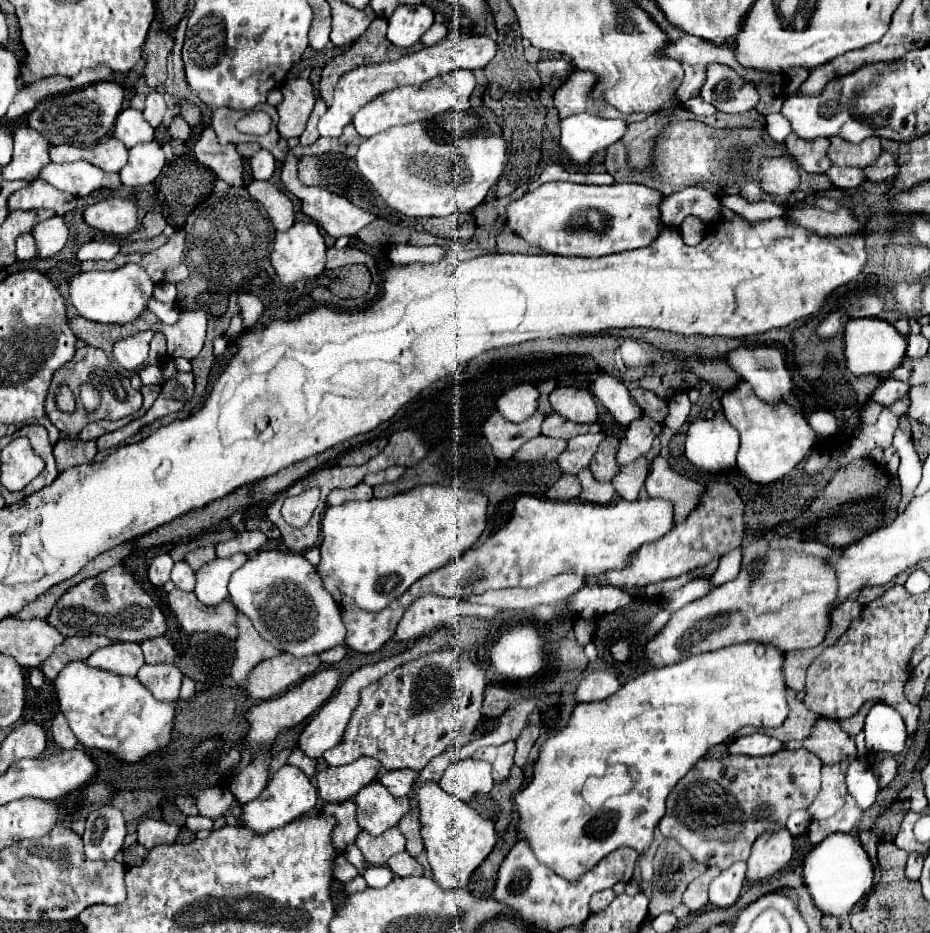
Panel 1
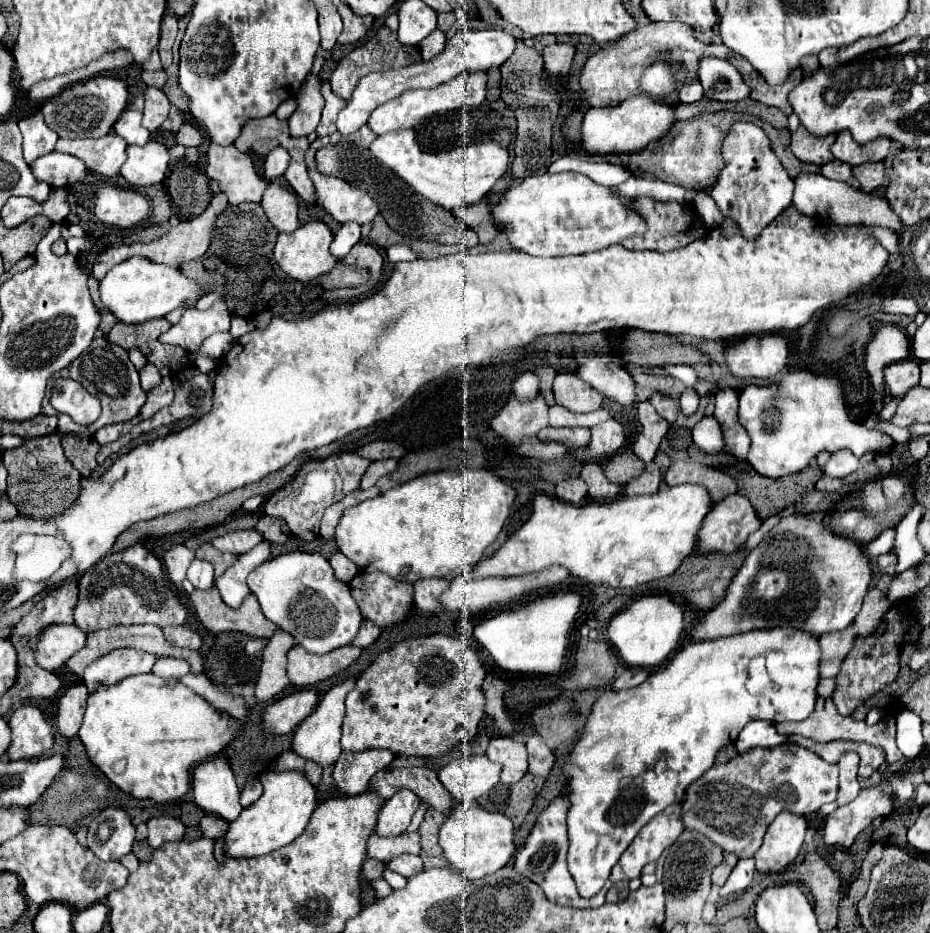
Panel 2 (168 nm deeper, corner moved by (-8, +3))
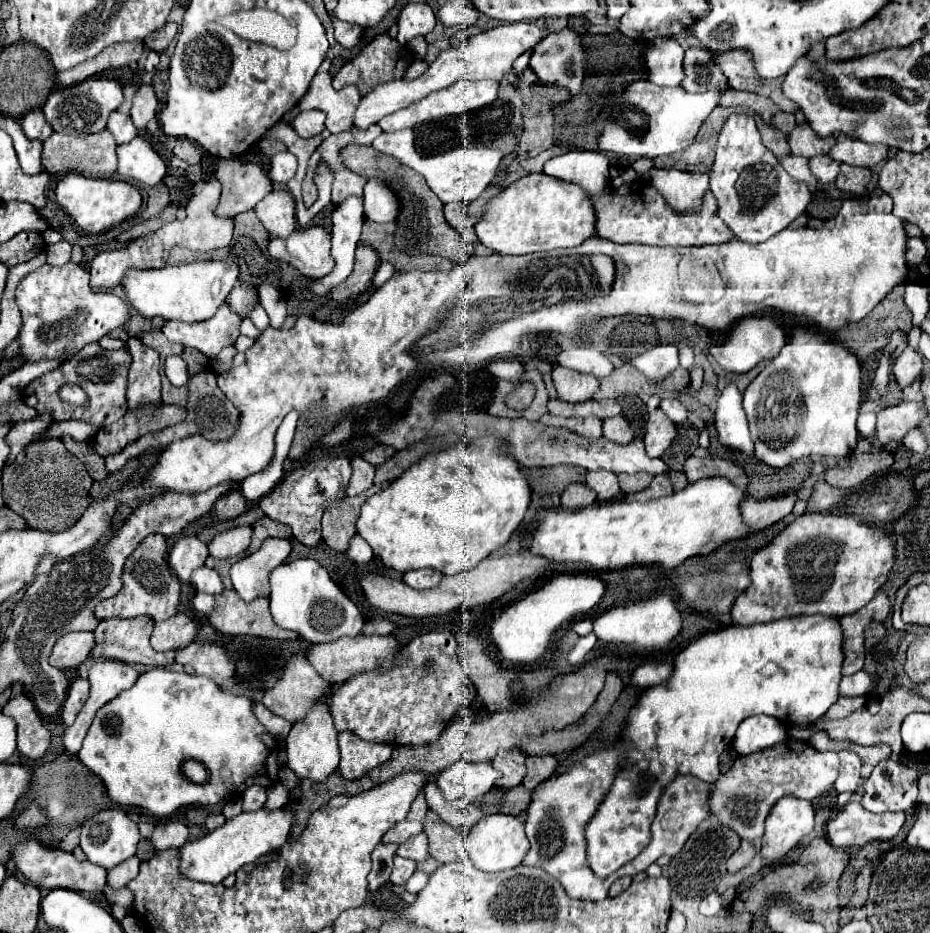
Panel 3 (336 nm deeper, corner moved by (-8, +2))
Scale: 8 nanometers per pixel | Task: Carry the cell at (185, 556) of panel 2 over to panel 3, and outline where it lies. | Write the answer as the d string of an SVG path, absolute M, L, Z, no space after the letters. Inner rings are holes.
M187 535L177 539L173 549L169 551L169 565L173 573L187 583L191 573L205 563L207 555L207 545L201 543L195 535Z

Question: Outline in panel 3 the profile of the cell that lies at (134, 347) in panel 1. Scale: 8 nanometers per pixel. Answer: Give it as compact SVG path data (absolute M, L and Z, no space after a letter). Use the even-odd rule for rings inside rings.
M223 303L215 317L201 323L185 323L185 321L167 321L163 325L163 333L167 339L183 343L201 351L207 357L219 355L223 347L229 347L239 337L241 317Z

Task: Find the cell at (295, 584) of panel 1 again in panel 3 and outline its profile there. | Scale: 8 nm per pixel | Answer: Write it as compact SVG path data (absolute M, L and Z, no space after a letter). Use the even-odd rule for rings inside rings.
M297 559L283 563L271 573L271 615L283 629L297 631L311 643L335 641L343 635L355 637L363 629L363 615L357 605L331 581L329 573L313 559Z

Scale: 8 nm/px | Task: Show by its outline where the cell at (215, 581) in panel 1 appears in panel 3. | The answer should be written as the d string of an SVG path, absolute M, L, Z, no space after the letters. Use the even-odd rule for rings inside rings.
M265 539L259 551L239 559L231 567L231 581L243 601L269 595L269 573L283 565L291 553L291 541Z

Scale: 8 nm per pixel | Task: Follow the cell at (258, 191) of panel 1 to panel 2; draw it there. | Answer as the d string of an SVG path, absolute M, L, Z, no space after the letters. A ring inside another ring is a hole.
M269 182L261 206L279 232L293 232L299 226L299 202L287 188Z

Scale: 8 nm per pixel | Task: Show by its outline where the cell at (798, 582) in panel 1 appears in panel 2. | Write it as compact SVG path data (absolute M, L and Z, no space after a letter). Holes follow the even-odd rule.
M801 514L783 516L781 522L773 526L771 532L759 542L759 546L749 552L741 570L731 580L725 598L713 610L709 610L691 630L691 640L693 642L717 640L733 634L743 634L755 628L777 628L777 626L781 628L791 626L793 630L807 632L815 638L831 632L841 632L853 622L853 618L861 610L869 580L871 568L869 560L861 550L861 544L831 534L823 524L817 524L807 516Z

